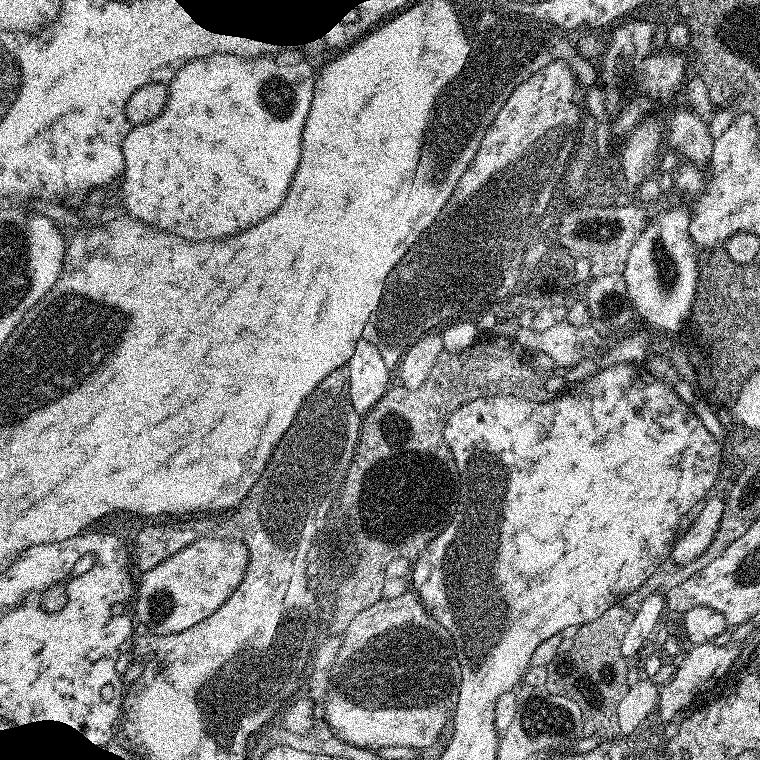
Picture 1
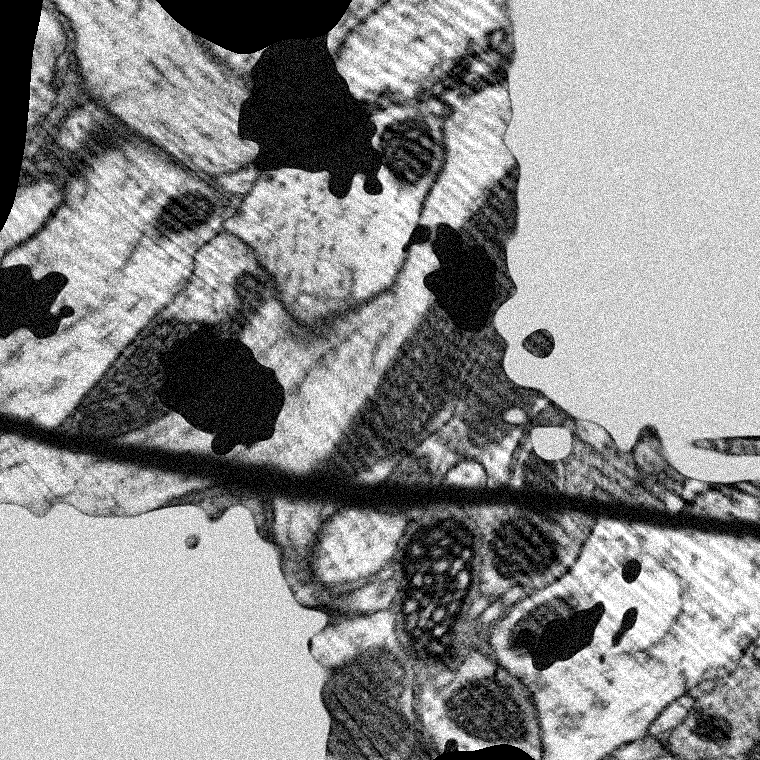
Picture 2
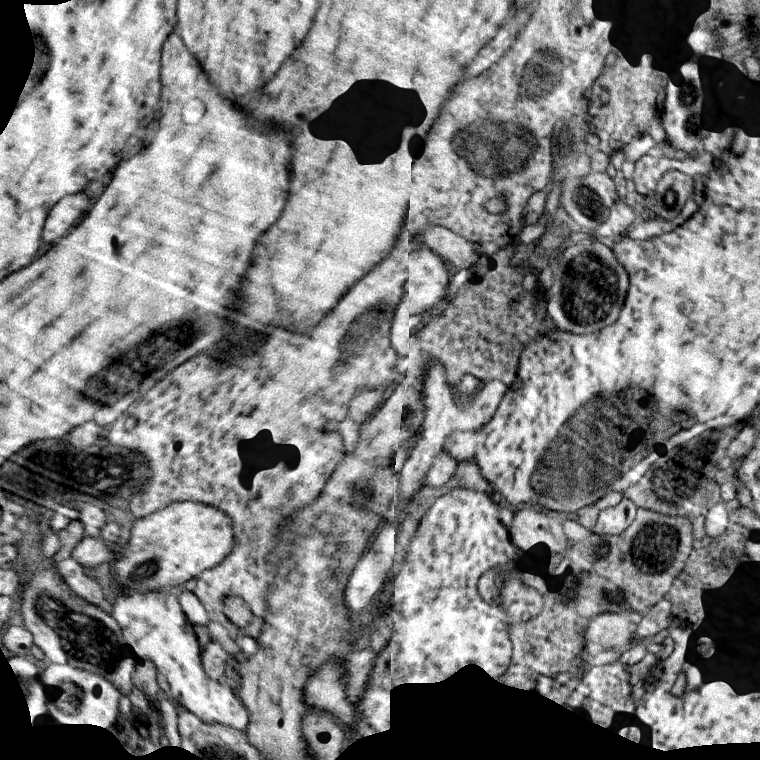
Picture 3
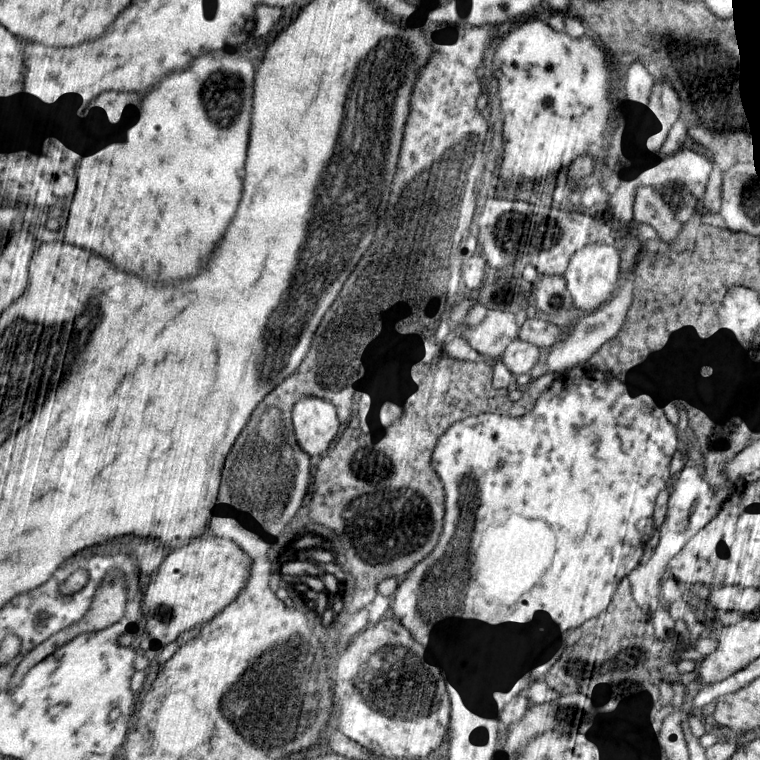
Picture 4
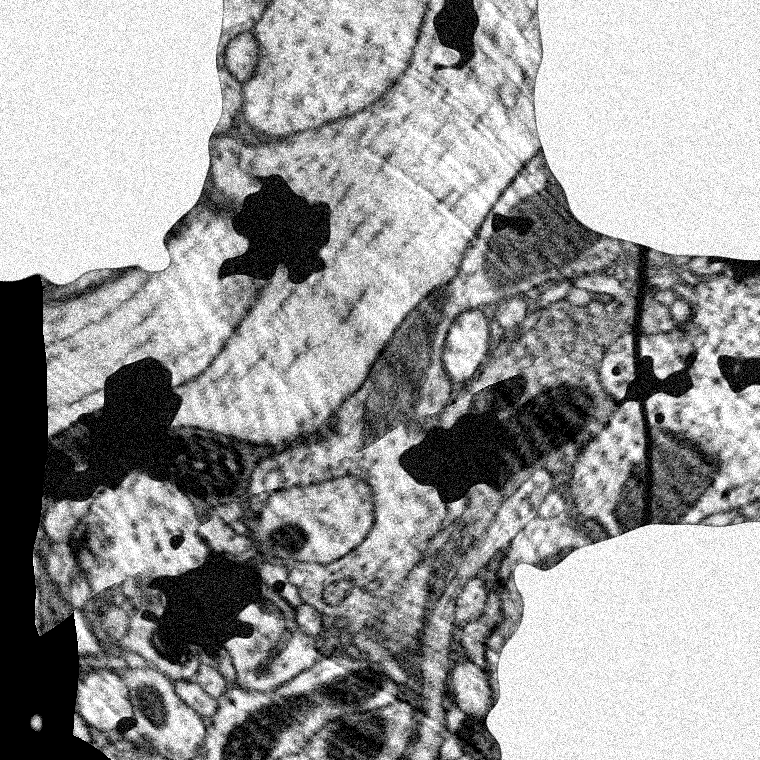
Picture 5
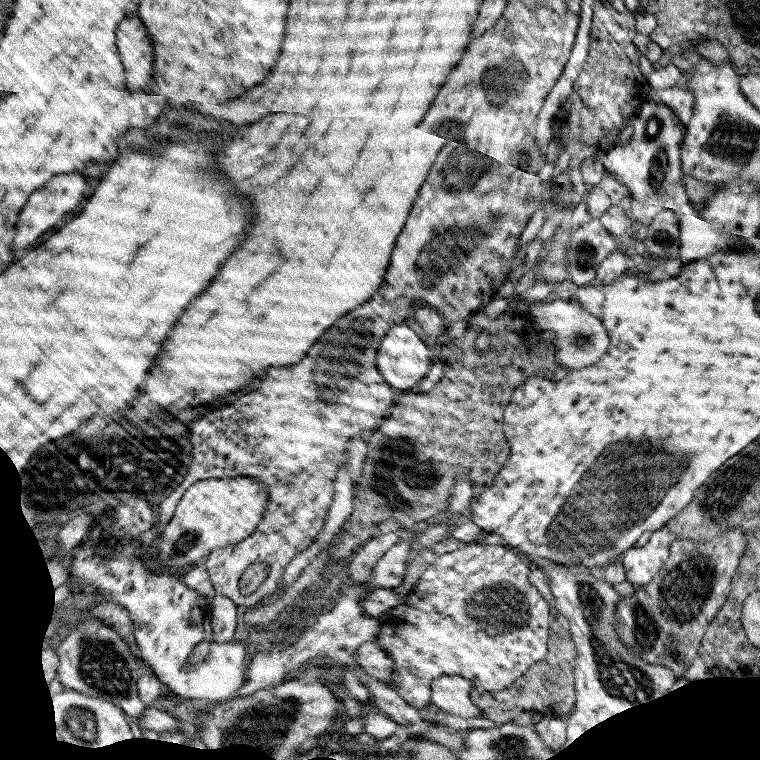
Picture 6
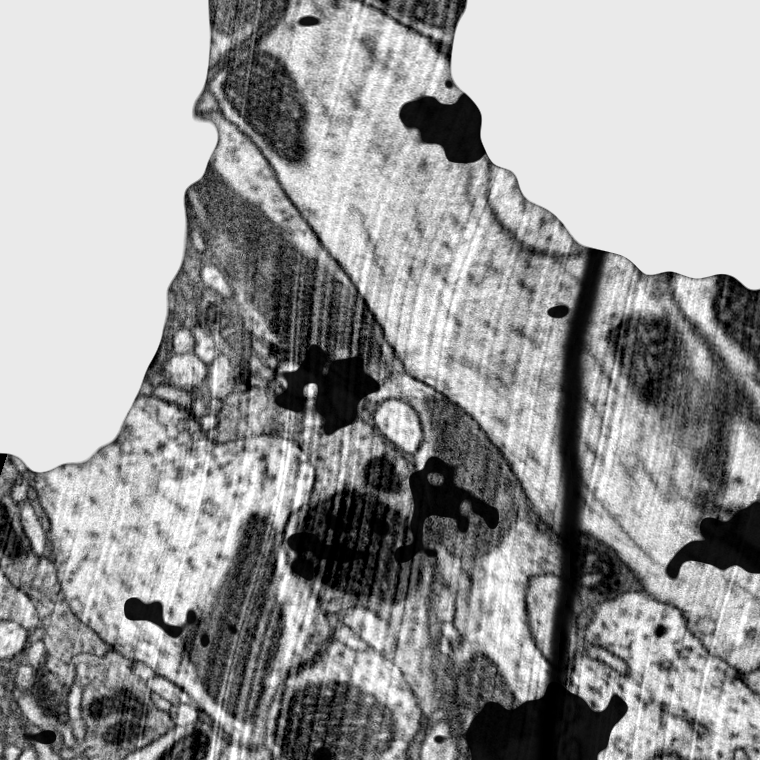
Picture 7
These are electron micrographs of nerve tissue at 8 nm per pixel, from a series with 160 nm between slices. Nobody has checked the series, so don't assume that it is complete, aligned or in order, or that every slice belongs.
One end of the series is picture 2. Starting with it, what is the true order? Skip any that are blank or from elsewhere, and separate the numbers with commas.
2, 4, 1, 7, 5, 6, 3

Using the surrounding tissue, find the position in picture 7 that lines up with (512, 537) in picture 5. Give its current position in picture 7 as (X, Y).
(399, 665)

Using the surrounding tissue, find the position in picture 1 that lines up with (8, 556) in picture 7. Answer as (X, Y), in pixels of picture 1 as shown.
(725, 537)

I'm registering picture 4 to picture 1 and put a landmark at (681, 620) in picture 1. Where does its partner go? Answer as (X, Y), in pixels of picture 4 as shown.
(694, 591)

